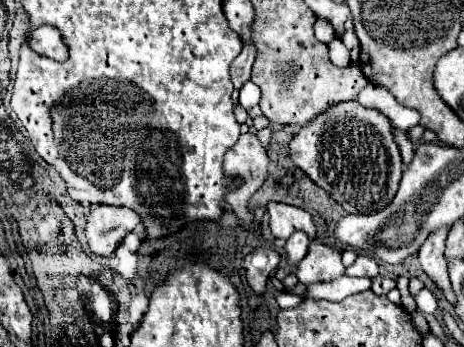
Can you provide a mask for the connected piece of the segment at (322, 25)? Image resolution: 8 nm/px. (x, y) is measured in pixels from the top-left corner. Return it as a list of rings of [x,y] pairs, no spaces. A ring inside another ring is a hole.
[[[318,19],[314,25],[314,31],[316,31],[316,39],[322,43],[330,43],[334,39],[334,29],[326,19]]]

